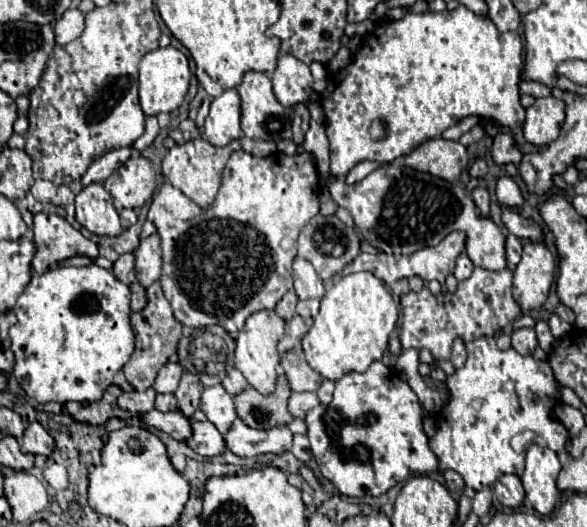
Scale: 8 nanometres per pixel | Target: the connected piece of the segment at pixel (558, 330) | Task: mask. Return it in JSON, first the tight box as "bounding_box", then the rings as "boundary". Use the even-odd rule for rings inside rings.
{"bounding_box":[549,315,571,341],"boundary":[[[551,315],[551,319],[549,319],[549,327],[551,327],[551,331],[553,331],[553,335],[555,335],[557,341],[559,341],[565,333],[571,331],[571,325],[565,323],[565,321],[561,321],[557,315]]]}

